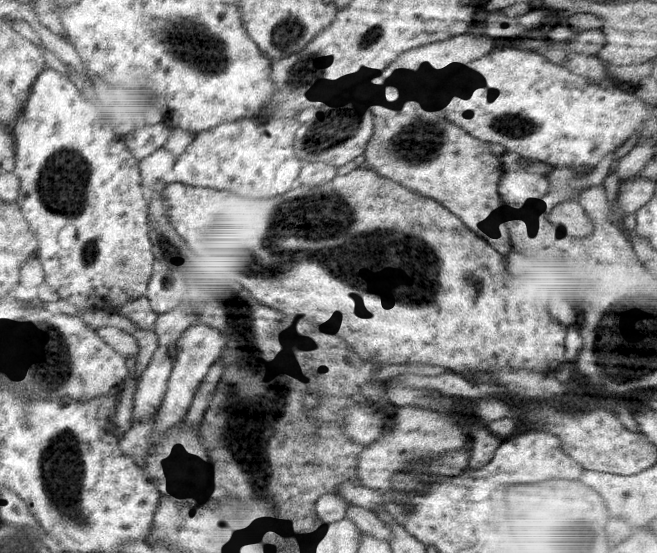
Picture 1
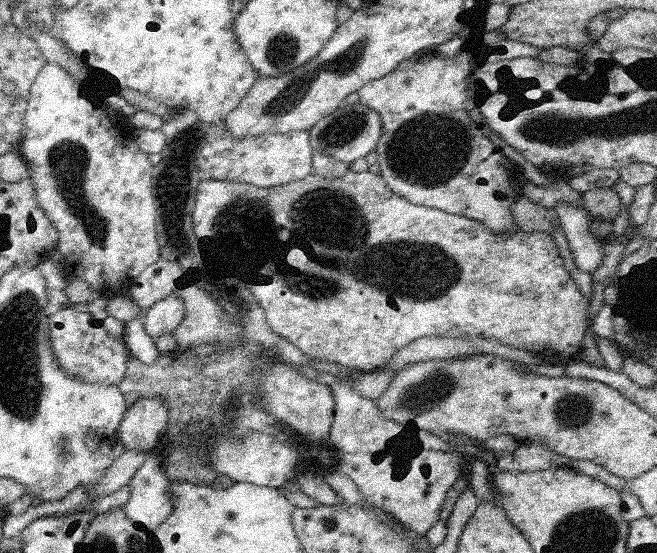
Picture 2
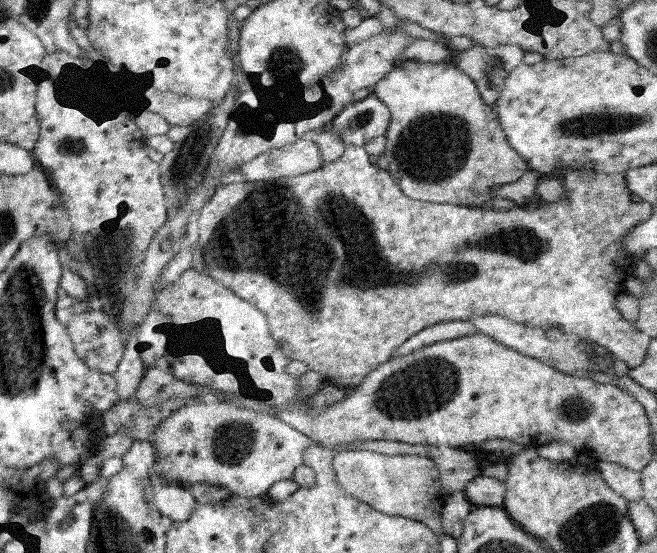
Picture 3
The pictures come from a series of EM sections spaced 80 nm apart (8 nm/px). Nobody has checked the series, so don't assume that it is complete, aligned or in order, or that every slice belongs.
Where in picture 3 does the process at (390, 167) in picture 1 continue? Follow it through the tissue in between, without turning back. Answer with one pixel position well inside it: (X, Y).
(444, 146)

